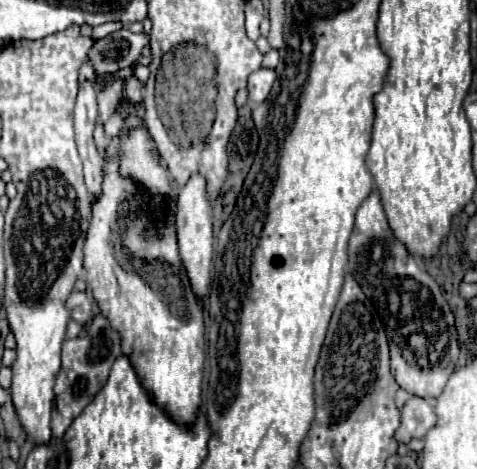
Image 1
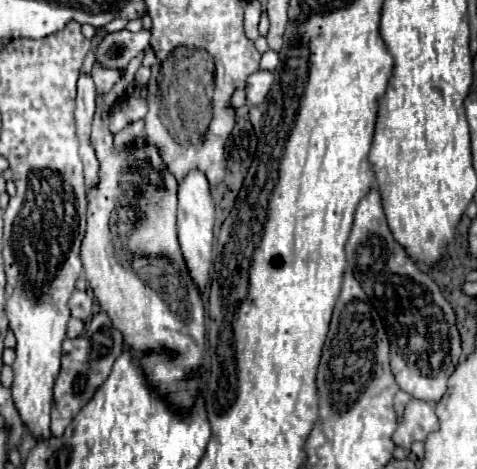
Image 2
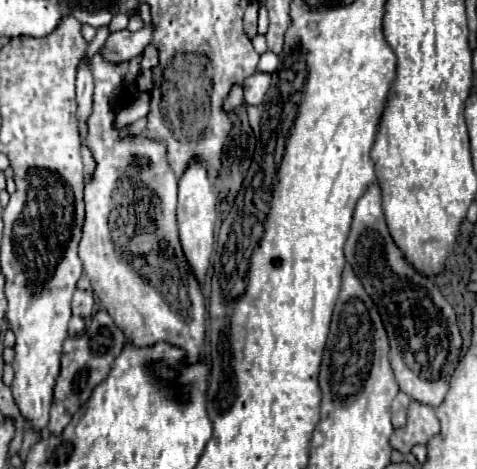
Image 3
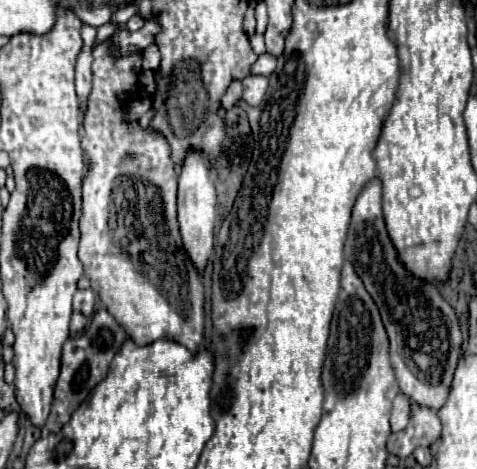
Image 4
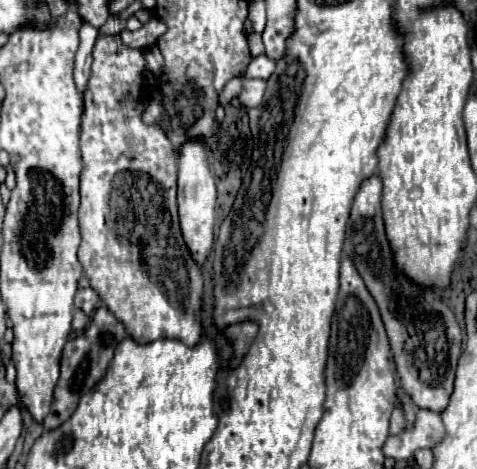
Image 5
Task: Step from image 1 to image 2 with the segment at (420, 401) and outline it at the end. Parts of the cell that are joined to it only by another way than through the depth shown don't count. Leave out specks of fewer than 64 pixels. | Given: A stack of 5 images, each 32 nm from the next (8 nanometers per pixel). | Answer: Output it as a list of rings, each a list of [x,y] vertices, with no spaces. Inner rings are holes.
[[[412,398],[404,408],[402,422],[394,432],[392,440],[396,442],[396,446],[410,448],[412,442],[426,440],[426,436],[436,428],[438,428],[438,418],[434,414],[434,406],[430,402]]]

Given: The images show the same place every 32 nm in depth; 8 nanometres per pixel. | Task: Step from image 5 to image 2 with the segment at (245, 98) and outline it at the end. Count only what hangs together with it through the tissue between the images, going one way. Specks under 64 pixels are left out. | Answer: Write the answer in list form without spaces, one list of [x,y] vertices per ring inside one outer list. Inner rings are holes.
[[[258,70],[252,76],[248,76],[248,84],[246,84],[248,102],[260,104],[272,86],[272,80],[274,80],[274,74],[268,70]]]

